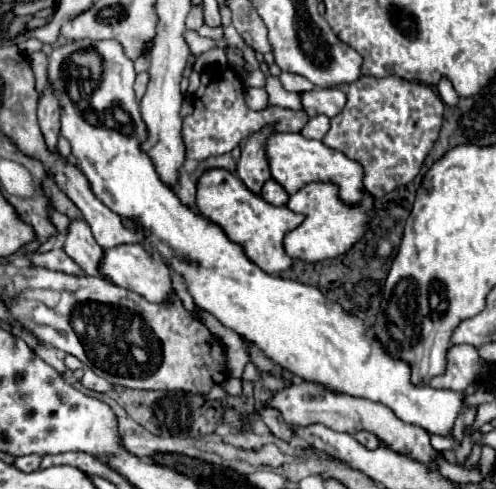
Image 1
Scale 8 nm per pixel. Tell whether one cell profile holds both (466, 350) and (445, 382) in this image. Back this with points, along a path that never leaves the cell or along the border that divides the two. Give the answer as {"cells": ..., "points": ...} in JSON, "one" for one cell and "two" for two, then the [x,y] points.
{"cells":"one","points":[[450,363],[446,381]]}

